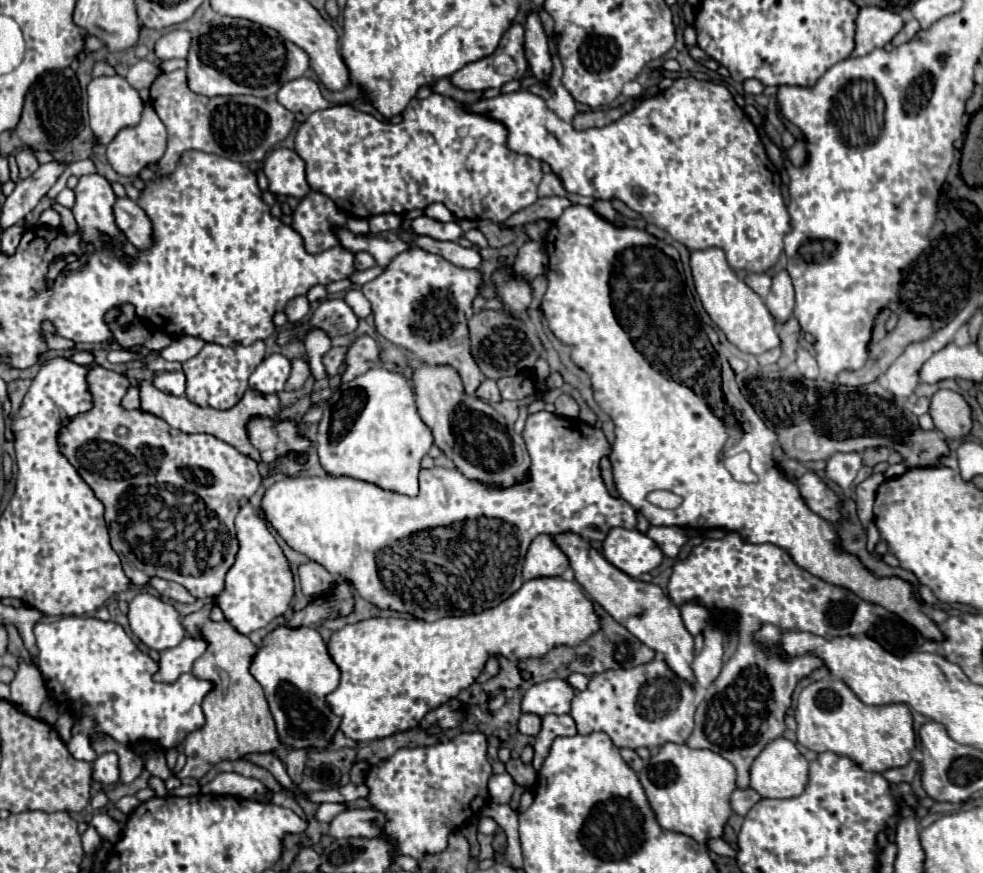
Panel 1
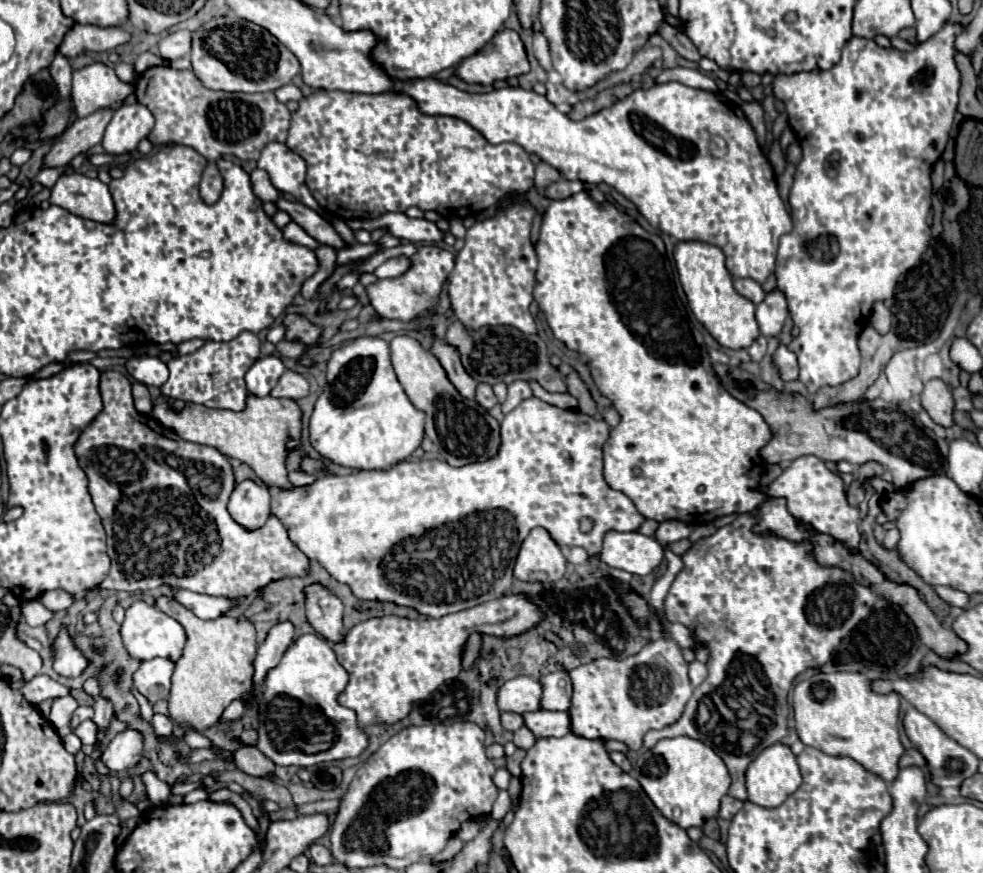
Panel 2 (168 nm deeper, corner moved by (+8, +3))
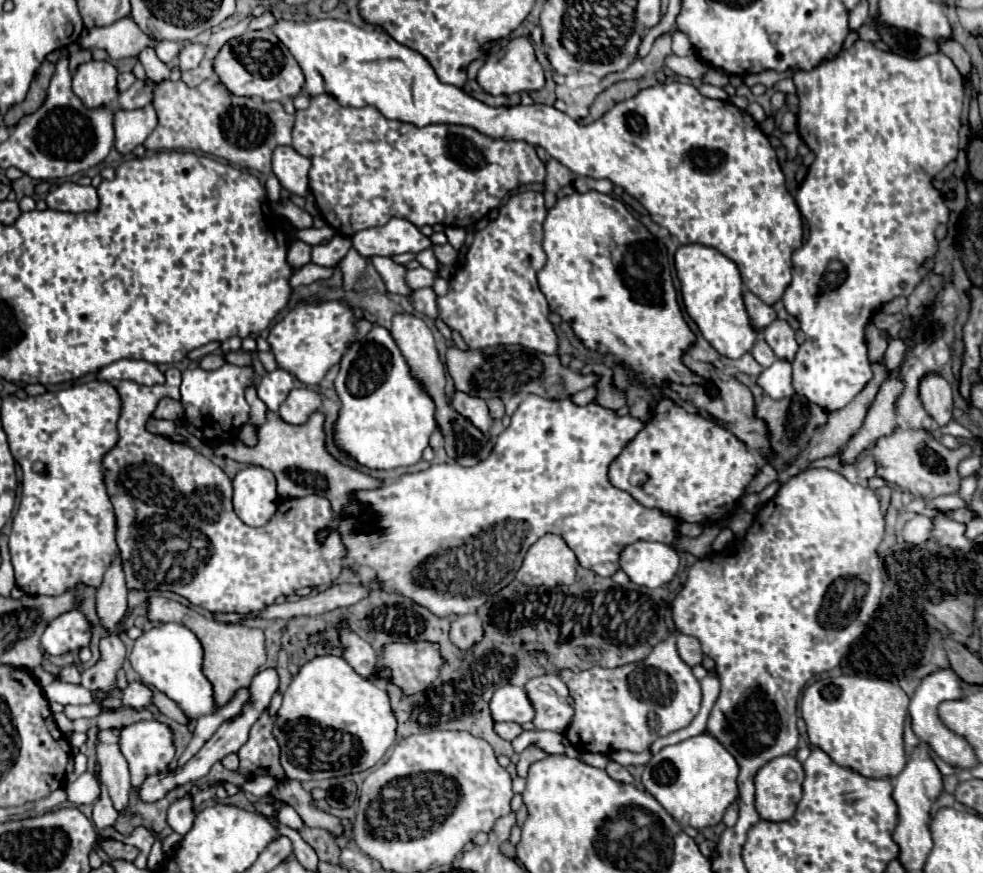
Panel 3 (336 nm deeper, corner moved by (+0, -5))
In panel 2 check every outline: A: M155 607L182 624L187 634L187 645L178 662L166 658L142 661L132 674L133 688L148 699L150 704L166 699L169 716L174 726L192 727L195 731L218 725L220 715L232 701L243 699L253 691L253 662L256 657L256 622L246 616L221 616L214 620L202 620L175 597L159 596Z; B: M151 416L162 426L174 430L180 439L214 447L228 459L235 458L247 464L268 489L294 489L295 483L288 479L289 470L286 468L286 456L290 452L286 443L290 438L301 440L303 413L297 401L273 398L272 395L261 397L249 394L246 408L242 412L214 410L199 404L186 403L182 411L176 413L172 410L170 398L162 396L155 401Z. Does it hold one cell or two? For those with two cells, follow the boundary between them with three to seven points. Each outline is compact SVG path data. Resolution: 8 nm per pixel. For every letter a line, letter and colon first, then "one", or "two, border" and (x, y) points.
A: two, border (175, 663), (170, 678), (167, 699)
B: one

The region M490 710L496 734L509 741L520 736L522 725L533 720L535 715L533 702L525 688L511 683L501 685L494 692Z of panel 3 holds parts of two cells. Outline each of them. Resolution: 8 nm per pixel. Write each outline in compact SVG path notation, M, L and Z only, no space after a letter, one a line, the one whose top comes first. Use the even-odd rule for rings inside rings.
M511 683L501 685L494 692L490 710L495 723L517 722L523 725L535 715L533 702L530 702L525 688Z
M501 722L501 723L495 723L494 730L496 734L499 734L501 738L504 738L504 740L512 741L517 736L520 736L522 734L523 727L520 724L517 724L517 722Z

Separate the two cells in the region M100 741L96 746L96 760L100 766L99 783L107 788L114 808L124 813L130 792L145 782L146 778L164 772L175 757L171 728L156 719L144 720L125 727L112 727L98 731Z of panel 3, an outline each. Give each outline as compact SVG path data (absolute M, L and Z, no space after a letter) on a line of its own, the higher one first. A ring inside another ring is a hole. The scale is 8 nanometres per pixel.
M156 719L144 720L131 724L131 726L121 727L119 747L123 758L126 758L133 788L139 788L146 778L169 768L175 757L175 746L172 738L171 728Z
M112 727L98 731L100 743L96 746L96 760L100 766L99 783L107 788L114 808L124 813L129 803L130 792L133 790L131 776L126 758L120 752L121 727Z

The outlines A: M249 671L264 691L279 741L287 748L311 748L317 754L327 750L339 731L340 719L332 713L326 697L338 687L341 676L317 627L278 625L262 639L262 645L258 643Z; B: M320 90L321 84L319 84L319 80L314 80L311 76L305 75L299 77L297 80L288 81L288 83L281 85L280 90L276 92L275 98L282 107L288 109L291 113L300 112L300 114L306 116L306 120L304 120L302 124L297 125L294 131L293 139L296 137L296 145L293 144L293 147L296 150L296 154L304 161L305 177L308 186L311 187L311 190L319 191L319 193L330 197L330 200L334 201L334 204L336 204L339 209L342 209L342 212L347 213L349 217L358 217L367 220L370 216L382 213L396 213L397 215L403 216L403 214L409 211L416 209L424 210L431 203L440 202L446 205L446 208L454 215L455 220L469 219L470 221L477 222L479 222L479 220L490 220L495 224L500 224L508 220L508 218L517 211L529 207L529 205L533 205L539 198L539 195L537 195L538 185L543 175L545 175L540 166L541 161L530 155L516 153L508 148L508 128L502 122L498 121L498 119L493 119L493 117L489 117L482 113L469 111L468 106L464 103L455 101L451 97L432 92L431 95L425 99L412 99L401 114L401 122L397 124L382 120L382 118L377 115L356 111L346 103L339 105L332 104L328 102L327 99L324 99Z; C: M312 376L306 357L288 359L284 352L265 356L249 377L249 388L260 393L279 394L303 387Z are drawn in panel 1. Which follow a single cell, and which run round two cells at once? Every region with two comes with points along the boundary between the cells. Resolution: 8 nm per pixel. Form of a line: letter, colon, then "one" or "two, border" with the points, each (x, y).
A: one
B: two, border (336, 105), (316, 110), (306, 118)
C: two, border (291, 359), (290, 372), (284, 383), (285, 389)

